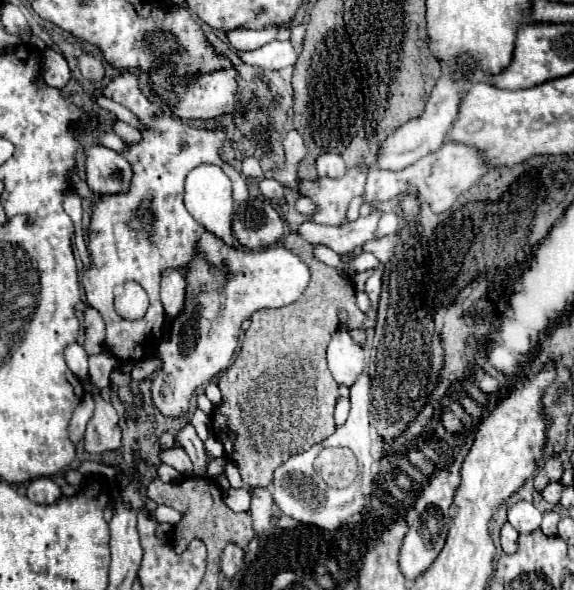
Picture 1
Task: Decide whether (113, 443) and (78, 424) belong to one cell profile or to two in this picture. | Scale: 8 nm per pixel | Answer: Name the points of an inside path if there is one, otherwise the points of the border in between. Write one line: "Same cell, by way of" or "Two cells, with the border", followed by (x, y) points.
Two cells, with the border (83, 439), (85, 438), (86, 427), (88, 426), (90, 419), (93, 417), (95, 409), (93, 397), (90, 394), (86, 393)

